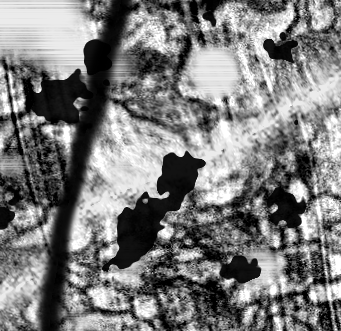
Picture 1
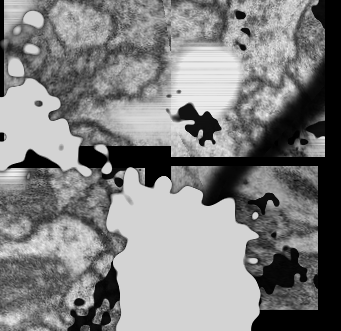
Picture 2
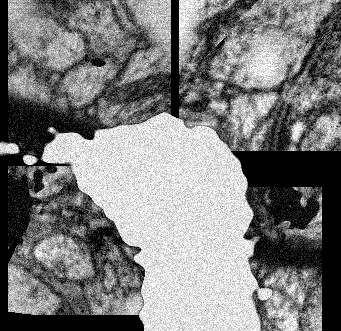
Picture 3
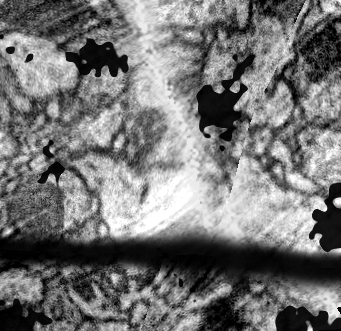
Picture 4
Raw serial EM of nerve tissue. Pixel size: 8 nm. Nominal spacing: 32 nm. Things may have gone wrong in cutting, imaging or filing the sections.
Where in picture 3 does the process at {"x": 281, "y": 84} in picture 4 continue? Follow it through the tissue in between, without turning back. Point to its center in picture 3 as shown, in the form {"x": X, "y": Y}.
{"x": 247, "y": 109}

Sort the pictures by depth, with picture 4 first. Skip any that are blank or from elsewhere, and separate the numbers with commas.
4, 2, 1, 3

